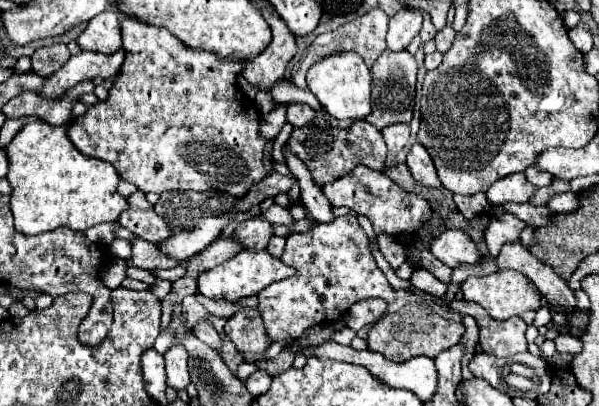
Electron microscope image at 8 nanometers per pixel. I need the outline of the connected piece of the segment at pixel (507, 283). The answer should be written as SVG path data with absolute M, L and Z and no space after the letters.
M499 270L489 276L469 276L461 284L461 292L463 292L465 300L483 306L489 312L489 316L495 320L507 320L511 316L521 316L521 312L525 312L525 310L541 308L541 298L535 292L535 288L529 290L527 278L515 270Z

